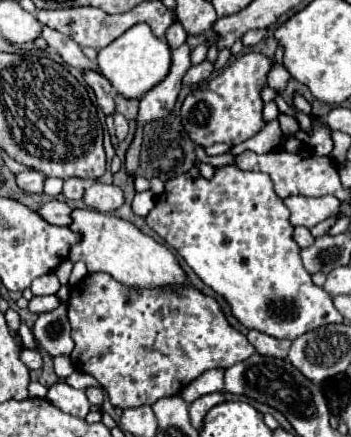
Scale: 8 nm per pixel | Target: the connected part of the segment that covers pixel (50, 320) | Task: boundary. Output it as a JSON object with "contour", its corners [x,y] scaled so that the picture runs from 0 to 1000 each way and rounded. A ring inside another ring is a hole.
{"contour":[[[188,696],[148,714],[114,719],[97,741],[97,773],[142,815],[199,815],[211,801],[211,778],[199,769],[205,751],[188,723]]]}

